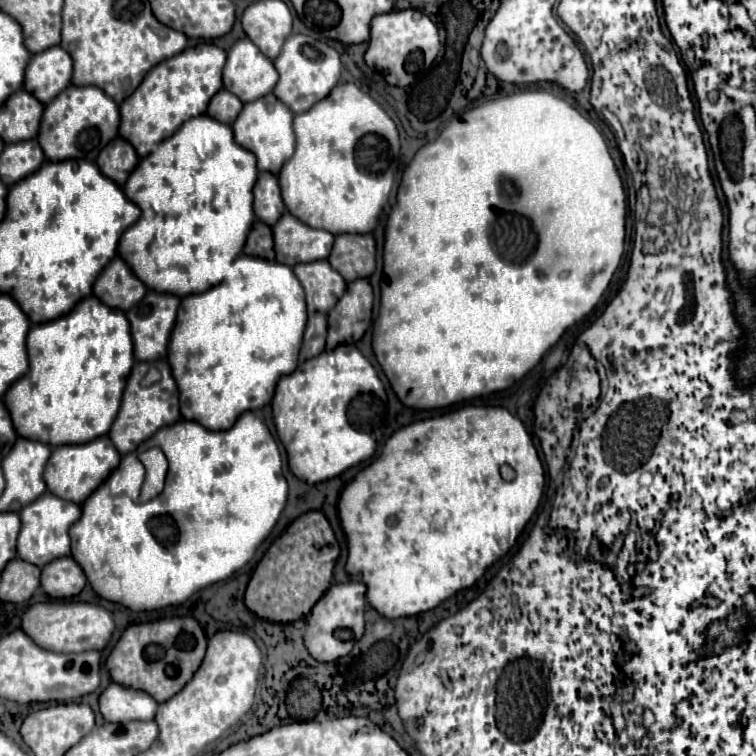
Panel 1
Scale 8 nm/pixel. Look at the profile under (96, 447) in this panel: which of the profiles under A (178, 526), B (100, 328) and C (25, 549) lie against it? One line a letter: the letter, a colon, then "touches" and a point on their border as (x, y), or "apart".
A: touches (103, 481)
B: touches (80, 444)
C: touches (63, 497)

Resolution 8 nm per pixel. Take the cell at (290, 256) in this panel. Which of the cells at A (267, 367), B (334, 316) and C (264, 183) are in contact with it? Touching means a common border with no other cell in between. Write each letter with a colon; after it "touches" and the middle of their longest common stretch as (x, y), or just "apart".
A: touches (284, 264)
B: apart
C: touches (279, 218)

